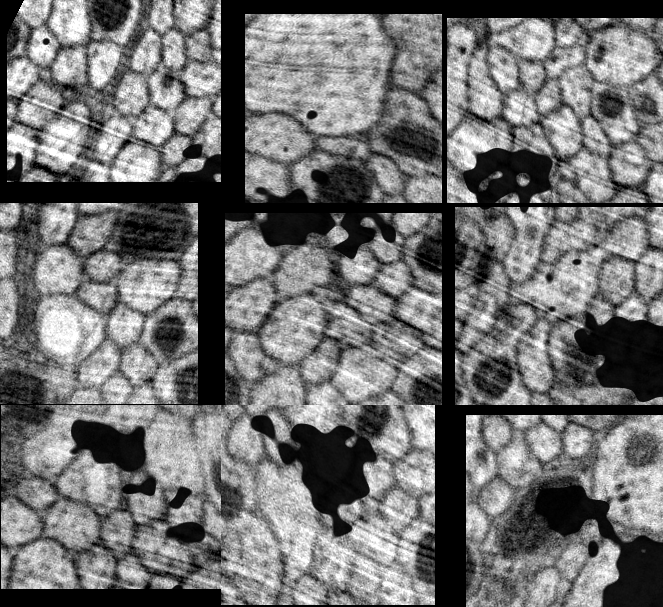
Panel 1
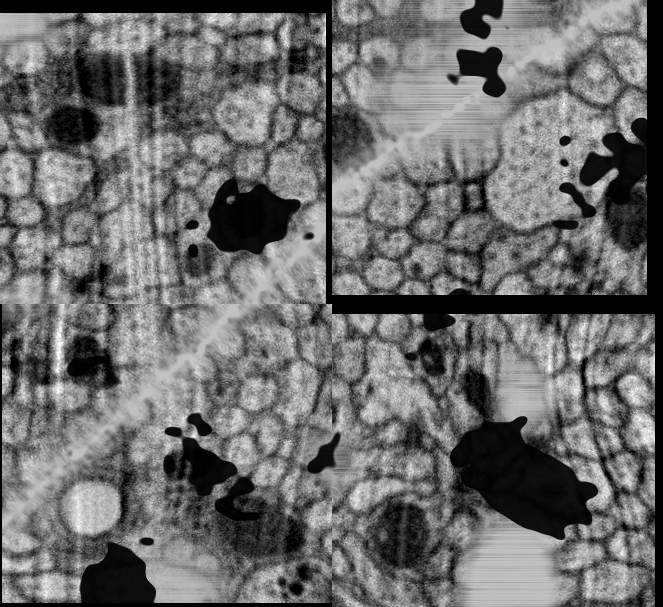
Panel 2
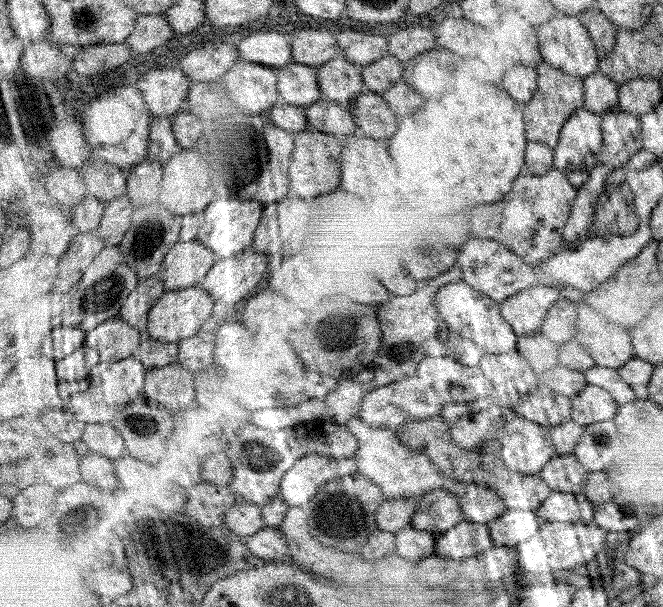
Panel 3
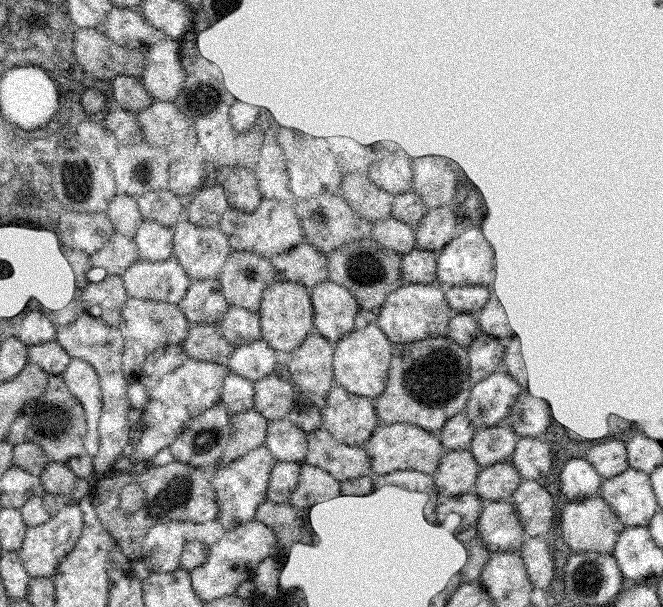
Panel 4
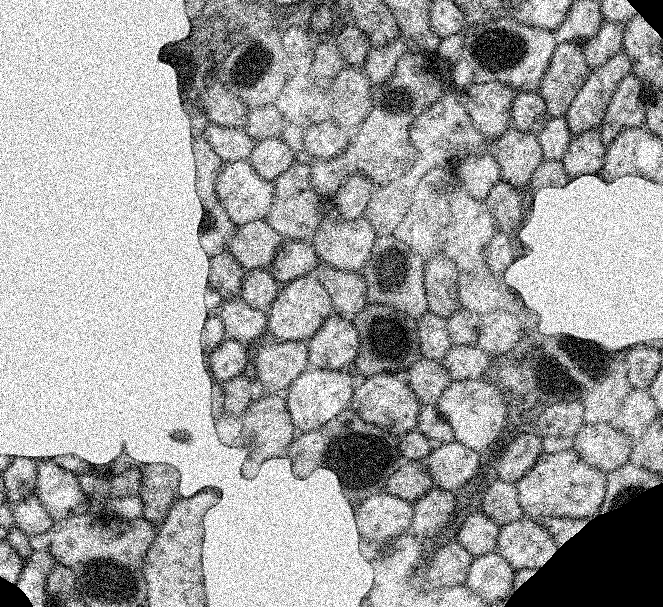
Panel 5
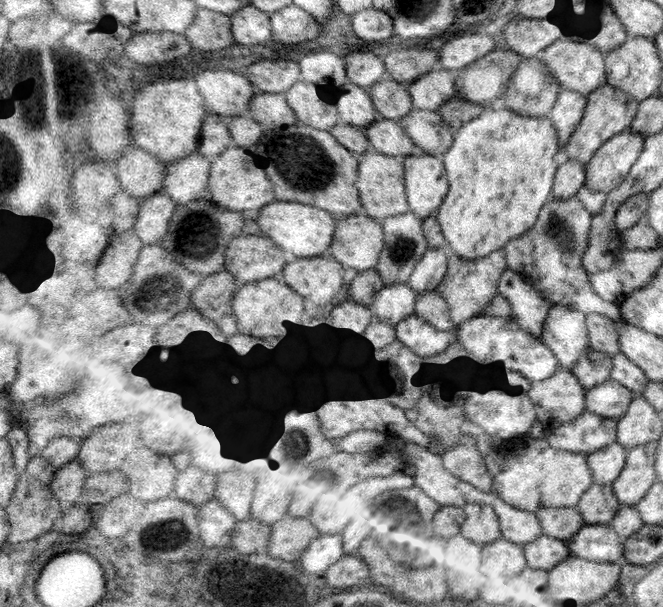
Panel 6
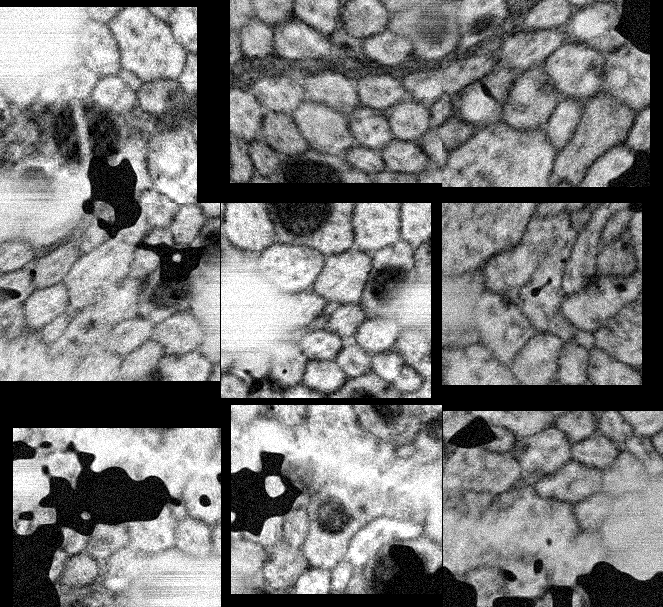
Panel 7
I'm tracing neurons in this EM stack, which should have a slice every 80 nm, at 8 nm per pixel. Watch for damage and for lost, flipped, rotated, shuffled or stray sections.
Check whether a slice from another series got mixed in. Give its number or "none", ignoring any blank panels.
none

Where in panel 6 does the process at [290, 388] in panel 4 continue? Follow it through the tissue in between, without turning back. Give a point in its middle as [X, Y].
[351, 319]

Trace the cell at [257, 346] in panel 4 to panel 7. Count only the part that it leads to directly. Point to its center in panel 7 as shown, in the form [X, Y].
[290, 362]

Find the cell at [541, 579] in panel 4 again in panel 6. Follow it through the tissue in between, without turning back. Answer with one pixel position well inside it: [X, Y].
[461, 52]

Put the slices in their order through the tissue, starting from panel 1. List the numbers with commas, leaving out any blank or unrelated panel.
1, 3, 7, 6, 5, 2, 4

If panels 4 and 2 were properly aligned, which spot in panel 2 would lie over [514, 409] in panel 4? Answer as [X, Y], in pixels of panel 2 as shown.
[375, 71]

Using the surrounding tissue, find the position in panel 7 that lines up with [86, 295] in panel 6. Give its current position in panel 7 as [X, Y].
[114, 281]

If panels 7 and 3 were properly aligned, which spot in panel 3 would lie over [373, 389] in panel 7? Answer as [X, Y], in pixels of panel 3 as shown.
[342, 315]

